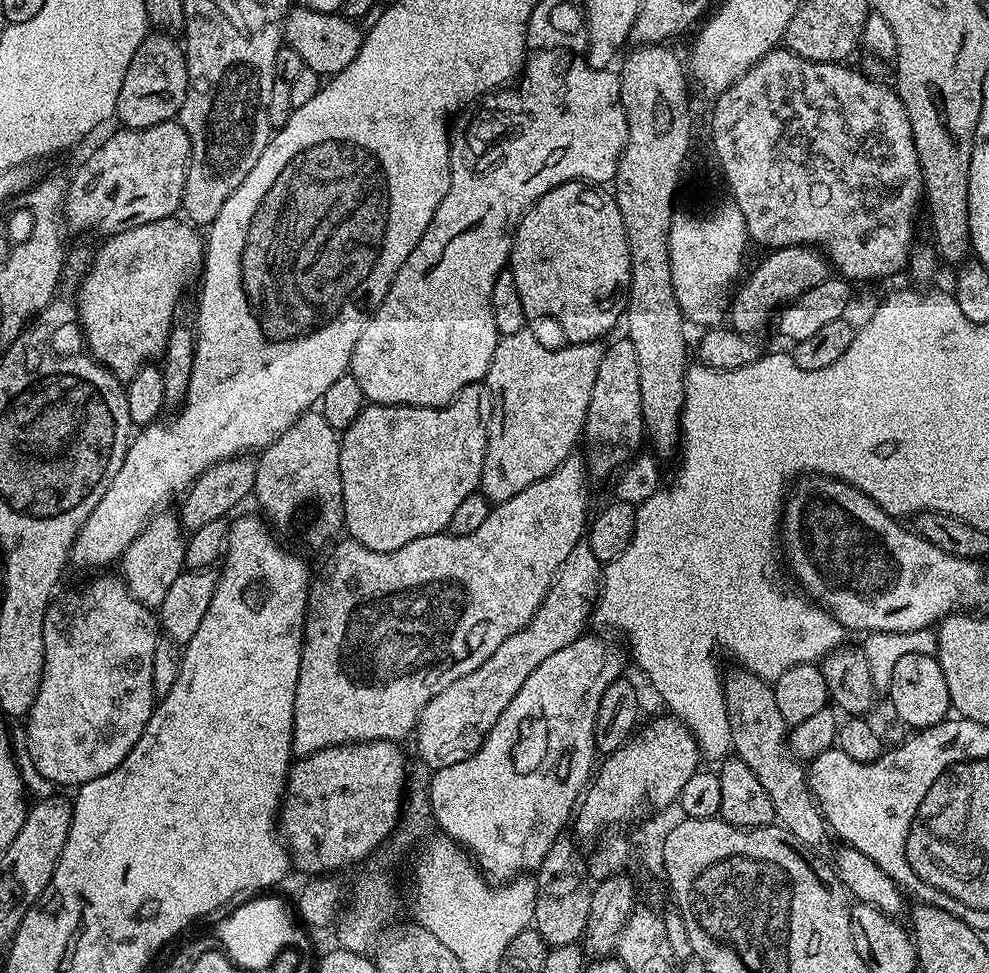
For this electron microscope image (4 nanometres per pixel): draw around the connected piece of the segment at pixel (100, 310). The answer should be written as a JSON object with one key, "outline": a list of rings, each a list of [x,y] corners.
{"outline":[[[169,218],[159,220],[158,222],[146,222],[146,226],[134,226],[130,230],[122,230],[121,232],[113,232],[107,237],[108,240],[101,246],[97,252],[91,257],[87,272],[79,277],[80,289],[74,295],[74,303],[76,305],[76,314],[80,321],[80,326],[84,330],[84,342],[89,352],[96,358],[96,363],[104,365],[110,369],[114,375],[121,380],[127,382],[132,379],[134,373],[139,368],[144,367],[149,362],[156,362],[164,355],[164,348],[168,344],[170,338],[170,330],[172,329],[176,316],[176,303],[180,300],[180,295],[184,292],[184,287],[191,282],[192,279],[201,275],[204,267],[204,254],[206,251],[205,241],[196,232],[197,229],[191,223],[185,222],[180,218]]]}

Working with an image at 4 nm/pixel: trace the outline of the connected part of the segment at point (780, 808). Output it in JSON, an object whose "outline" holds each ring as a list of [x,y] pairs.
{"outline":[[[735,671],[729,676],[727,673],[724,680],[724,709],[730,718],[730,738],[735,755],[746,762],[754,774],[758,774],[762,790],[770,794],[779,827],[794,834],[805,848],[820,850],[830,837],[830,829],[820,813],[812,789],[808,787],[805,765],[789,751],[786,725],[772,693],[773,685],[751,672]]]}

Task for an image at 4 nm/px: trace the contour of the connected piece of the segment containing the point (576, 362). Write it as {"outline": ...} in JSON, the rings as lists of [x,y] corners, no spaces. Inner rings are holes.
{"outline":[[[531,330],[501,336],[496,343],[494,358],[488,367],[486,383],[492,393],[492,411],[488,420],[488,445],[482,466],[479,491],[490,502],[499,502],[522,494],[526,486],[534,486],[550,475],[555,468],[573,455],[572,448],[581,439],[586,414],[590,406],[590,394],[594,390],[594,378],[598,378],[598,366],[605,350],[600,342],[568,344],[564,348],[547,348]]]}

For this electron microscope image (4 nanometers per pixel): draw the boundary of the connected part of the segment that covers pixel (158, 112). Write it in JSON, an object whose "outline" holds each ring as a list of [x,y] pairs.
{"outline":[[[149,34],[134,50],[130,66],[126,66],[126,78],[122,78],[122,90],[118,90],[116,103],[117,121],[126,128],[149,128],[158,122],[176,120],[188,89],[188,63],[183,47],[171,44],[164,34]]]}

